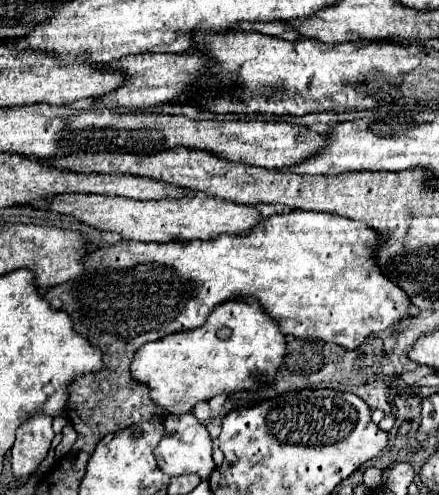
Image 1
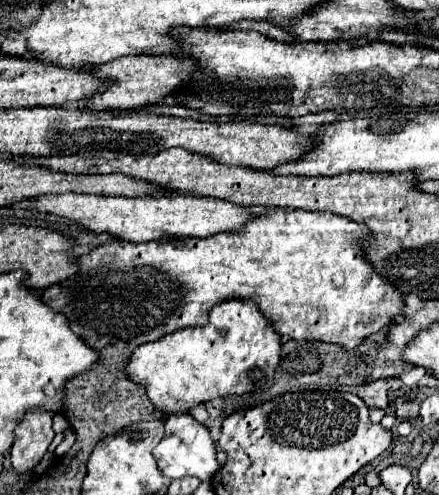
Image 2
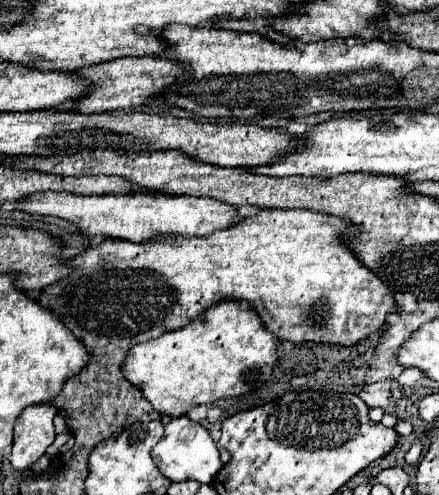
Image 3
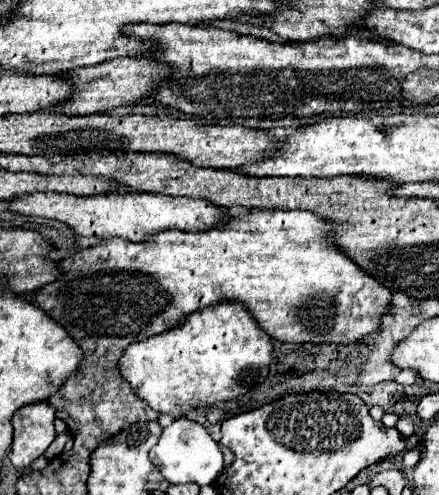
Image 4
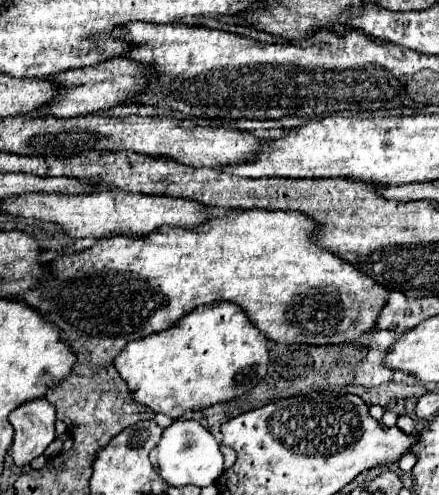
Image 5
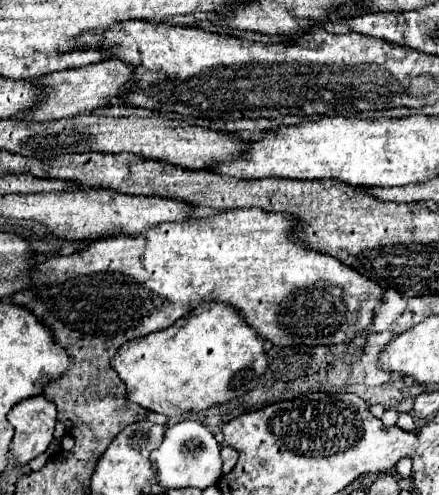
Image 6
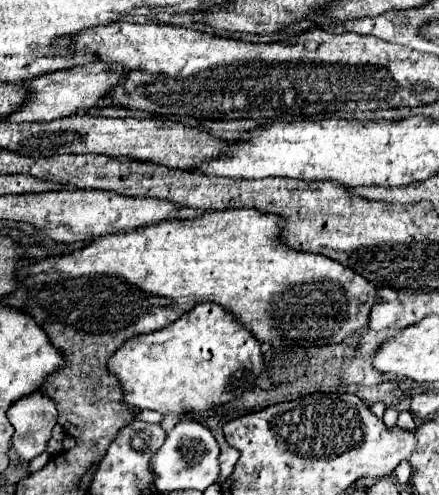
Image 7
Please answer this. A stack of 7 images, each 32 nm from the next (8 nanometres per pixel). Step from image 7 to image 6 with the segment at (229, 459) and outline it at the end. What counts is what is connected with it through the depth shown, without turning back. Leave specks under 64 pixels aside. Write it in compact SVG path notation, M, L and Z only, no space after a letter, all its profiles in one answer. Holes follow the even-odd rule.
M222 446L222 472L224 474L228 474L234 468L236 460L238 460L238 452L230 446Z

